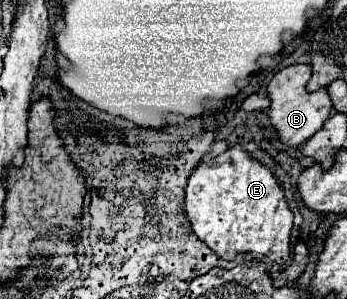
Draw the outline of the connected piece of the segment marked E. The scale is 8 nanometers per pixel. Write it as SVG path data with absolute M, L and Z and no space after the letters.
M232 146L224 154L208 162L202 162L192 172L192 176L188 178L188 186L186 186L184 210L192 224L194 234L224 260L234 260L238 254L244 254L244 252L256 252L256 254L270 258L276 264L290 262L292 212L284 200L282 186L278 184L276 176L270 174L268 168L264 168L258 160L254 160L240 146Z

